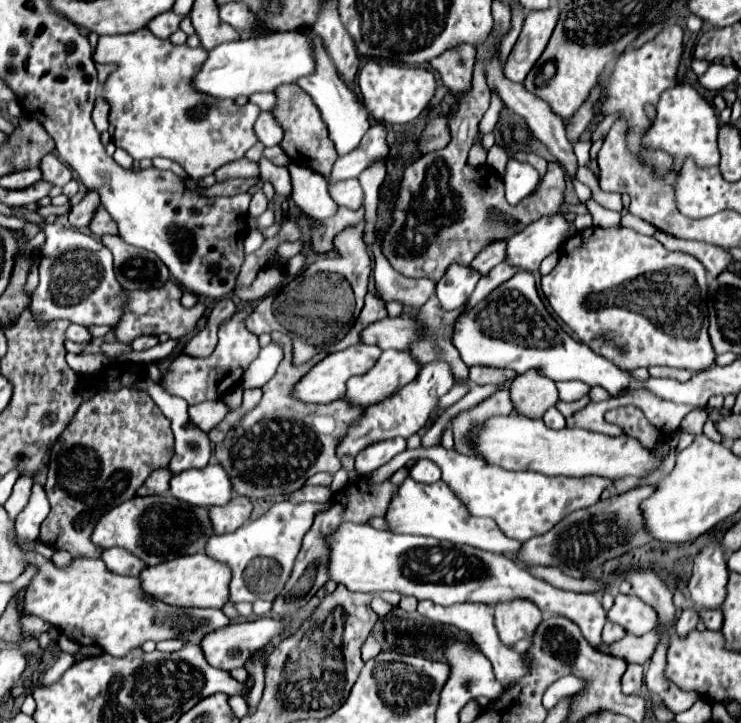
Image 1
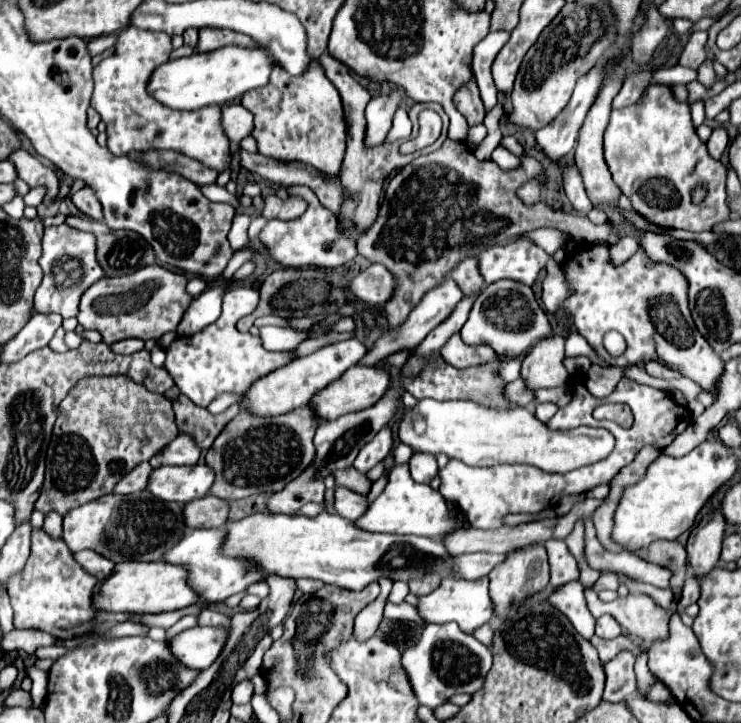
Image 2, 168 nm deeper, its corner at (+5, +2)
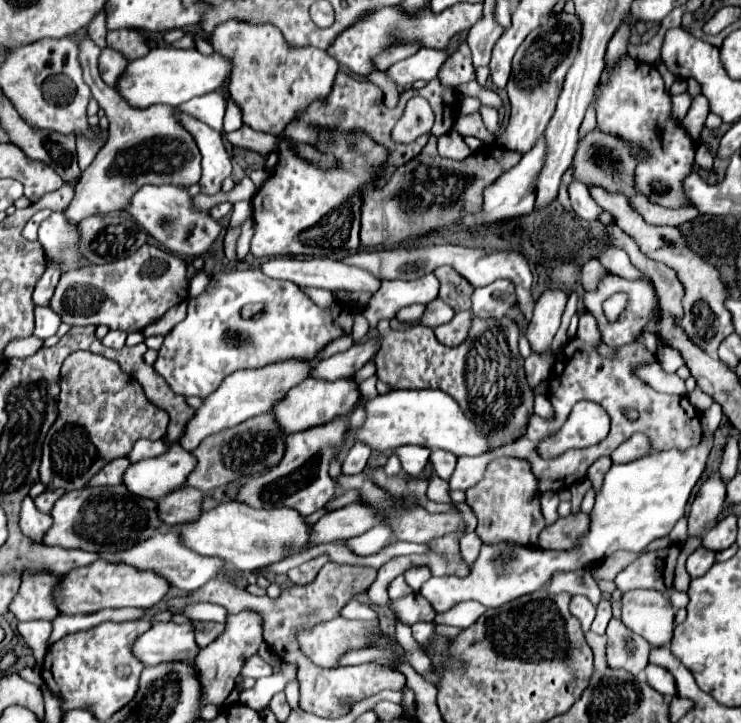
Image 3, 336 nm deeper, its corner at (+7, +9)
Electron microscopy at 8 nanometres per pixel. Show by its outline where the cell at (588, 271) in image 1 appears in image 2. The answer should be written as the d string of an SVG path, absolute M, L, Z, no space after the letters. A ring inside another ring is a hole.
M579 243L577 251L563 265L569 297L561 303L561 309L601 359L613 367L661 361L699 383L705 391L713 391L717 377L723 373L723 361L695 329L687 301L687 277L679 269L655 265L643 249L637 249L625 263L615 265L607 245ZM607 331L619 331L625 337L627 351L621 357L611 357L605 351L603 335Z

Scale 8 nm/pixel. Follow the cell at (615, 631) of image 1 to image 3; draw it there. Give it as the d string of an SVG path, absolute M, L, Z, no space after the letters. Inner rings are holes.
M601 598L599 606L597 606L597 616L595 616L595 620L593 620L591 630L593 630L595 634L605 634L605 628L607 628L607 624L609 624L611 616L613 616L613 614L611 614L611 602L605 600L605 598Z

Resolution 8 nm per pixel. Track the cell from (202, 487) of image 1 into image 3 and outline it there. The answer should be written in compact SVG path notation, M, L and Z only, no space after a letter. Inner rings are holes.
M161 438L169 450L157 458L141 460L129 466L125 470L123 484L125 488L133 490L133 494L149 500L159 500L165 494L173 492L175 488L183 486L189 472L195 468L195 458L191 452L183 450L179 444L173 444L165 438Z

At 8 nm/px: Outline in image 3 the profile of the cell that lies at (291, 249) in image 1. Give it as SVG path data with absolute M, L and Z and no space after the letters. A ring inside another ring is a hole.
M204 271L199 272L189 282L188 299L193 299L199 296L205 290L209 283L210 275Z

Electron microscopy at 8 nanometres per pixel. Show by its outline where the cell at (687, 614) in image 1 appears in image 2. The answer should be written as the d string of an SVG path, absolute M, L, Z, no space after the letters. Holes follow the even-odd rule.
M689 577L689 579L685 581L683 595L681 595L679 603L677 603L677 613L681 615L681 613L683 613L689 605L693 605L697 599L699 599L699 581L697 581L695 577Z

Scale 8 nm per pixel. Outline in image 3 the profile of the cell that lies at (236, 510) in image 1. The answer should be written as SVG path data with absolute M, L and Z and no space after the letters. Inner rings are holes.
M183 486L161 498L157 502L157 508L161 510L161 520L165 524L185 524L199 518L201 500L203 500L201 490Z

